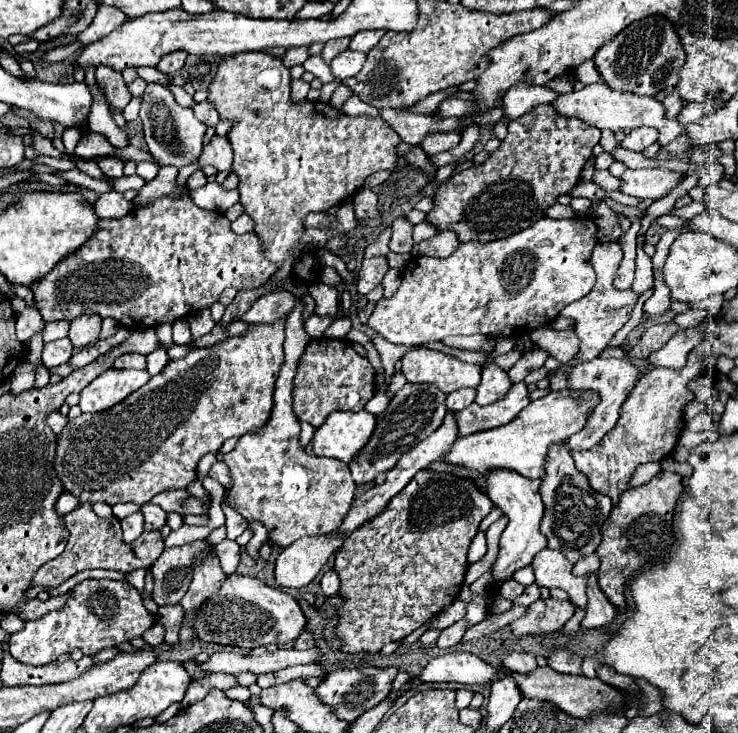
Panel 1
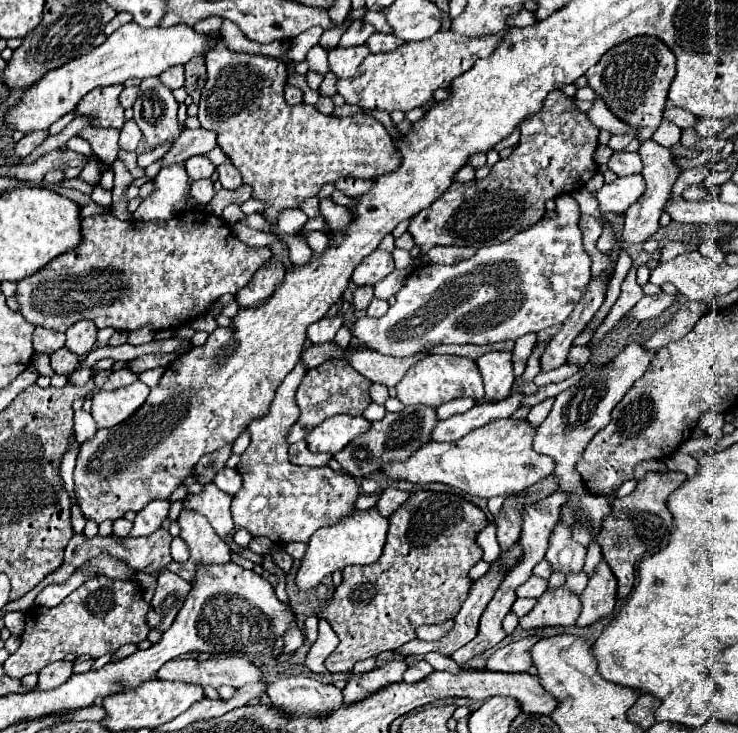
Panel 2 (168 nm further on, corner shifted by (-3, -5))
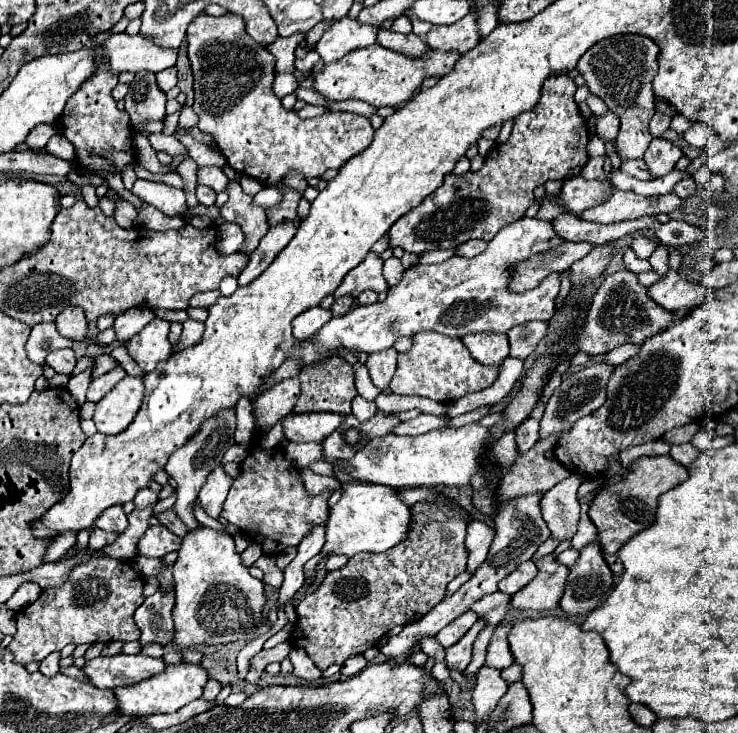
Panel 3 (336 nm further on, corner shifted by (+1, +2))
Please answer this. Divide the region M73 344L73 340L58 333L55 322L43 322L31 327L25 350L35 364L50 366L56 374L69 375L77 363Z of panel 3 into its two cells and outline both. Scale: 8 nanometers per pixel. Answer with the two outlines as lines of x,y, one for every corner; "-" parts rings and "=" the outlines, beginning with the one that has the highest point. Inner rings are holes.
43,322
31,327
25,350
32,362
45,365
48,354
55,350
72,349
73,344
73,340
58,333
55,322
=
71,348
55,350
51,354
48,354
45,365
53,368
56,374
69,375
77,363
74,355
75,352

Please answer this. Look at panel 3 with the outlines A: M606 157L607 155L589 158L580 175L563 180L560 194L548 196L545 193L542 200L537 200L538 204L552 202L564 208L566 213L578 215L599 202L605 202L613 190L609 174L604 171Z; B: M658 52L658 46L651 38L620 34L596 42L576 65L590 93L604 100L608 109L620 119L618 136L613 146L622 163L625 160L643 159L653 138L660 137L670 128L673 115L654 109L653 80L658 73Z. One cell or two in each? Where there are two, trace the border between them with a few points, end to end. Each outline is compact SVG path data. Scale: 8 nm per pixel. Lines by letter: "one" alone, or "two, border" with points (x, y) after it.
A: two, border (578, 175), (588, 180), (605, 180), (609, 177)
B: two, border (657, 111), (648, 122), (648, 132), (653, 137)

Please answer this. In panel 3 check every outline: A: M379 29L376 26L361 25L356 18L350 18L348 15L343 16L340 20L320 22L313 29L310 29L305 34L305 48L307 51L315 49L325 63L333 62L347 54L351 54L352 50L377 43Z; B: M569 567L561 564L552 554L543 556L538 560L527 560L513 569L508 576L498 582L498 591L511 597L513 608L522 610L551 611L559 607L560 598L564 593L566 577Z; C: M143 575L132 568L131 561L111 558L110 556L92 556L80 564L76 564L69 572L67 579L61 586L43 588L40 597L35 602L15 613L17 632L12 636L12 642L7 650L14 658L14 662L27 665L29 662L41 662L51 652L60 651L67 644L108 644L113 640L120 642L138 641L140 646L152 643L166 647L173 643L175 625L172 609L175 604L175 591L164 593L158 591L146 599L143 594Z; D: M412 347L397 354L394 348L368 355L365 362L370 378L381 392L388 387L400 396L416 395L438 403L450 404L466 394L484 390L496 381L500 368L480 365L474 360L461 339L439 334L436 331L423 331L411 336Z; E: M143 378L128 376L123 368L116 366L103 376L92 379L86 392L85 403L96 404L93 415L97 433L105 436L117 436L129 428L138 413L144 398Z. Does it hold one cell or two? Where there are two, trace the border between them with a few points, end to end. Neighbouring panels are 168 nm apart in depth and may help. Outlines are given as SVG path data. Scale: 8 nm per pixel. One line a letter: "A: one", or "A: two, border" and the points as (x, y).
A: two, border (333, 21), (321, 34), (314, 46), (315, 48)
B: two, border (535, 561), (536, 573), (534, 577), (510, 596)
C: two, border (144, 598), (132, 615), (133, 622), (139, 630), (137, 640)
D: two, border (397, 354), (396, 367), (389, 386)
E: two, border (127, 375), (124, 375), (96, 404)

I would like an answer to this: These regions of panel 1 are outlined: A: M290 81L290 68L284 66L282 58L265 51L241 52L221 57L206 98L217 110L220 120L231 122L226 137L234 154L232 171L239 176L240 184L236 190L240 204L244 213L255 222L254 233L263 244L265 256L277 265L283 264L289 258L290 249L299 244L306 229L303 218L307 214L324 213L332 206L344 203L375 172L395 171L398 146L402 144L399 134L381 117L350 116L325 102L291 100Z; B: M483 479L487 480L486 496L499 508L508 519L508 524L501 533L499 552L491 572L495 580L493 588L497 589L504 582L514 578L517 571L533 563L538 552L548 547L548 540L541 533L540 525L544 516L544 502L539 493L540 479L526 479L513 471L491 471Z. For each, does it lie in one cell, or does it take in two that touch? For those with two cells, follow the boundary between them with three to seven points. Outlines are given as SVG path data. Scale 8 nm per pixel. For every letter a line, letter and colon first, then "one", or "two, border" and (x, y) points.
A: one
B: one

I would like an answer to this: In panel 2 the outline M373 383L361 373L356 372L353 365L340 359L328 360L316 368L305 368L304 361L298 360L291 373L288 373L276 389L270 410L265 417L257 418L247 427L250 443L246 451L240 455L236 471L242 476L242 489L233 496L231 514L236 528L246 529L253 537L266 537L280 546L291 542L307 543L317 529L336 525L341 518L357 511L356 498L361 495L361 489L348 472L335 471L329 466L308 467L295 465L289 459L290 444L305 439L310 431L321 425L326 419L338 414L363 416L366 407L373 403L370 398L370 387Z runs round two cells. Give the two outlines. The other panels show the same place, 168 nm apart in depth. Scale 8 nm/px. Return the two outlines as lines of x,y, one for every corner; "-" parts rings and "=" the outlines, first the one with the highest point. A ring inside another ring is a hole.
332,359
316,368
307,369
295,395
300,417
289,430
288,444
305,439
310,431
335,415
363,416
366,407
373,403
372,398
370,398
372,385
373,383
368,378
356,372
353,365
349,365
346,360
=
298,360
291,373
288,373
276,389
273,400
270,403
270,410
265,417
257,418
247,427
250,436
250,443
246,451
240,455
236,471
242,476
242,489
233,496
231,501
231,514
236,528
246,529
253,537
266,537
280,546
291,542
307,543
312,534
317,529
326,526
336,525
341,518
346,518
349,514
357,511
355,507
356,498
361,495
361,489
357,482
348,472
335,471
329,466
308,467
295,465
289,459
288,434
300,417
299,407
296,404
295,395
297,389
306,374
304,361

